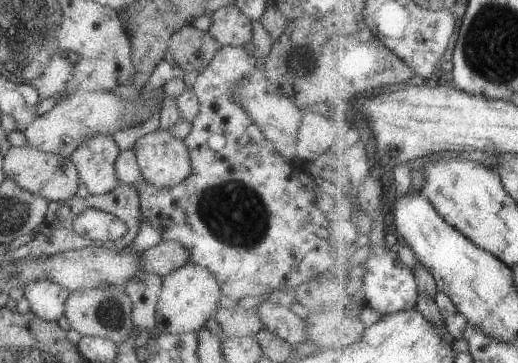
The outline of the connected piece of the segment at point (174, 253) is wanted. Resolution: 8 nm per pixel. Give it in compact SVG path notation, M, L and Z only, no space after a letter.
M161 240L139 255L139 265L143 271L156 273L161 278L189 262L189 251L177 241Z

